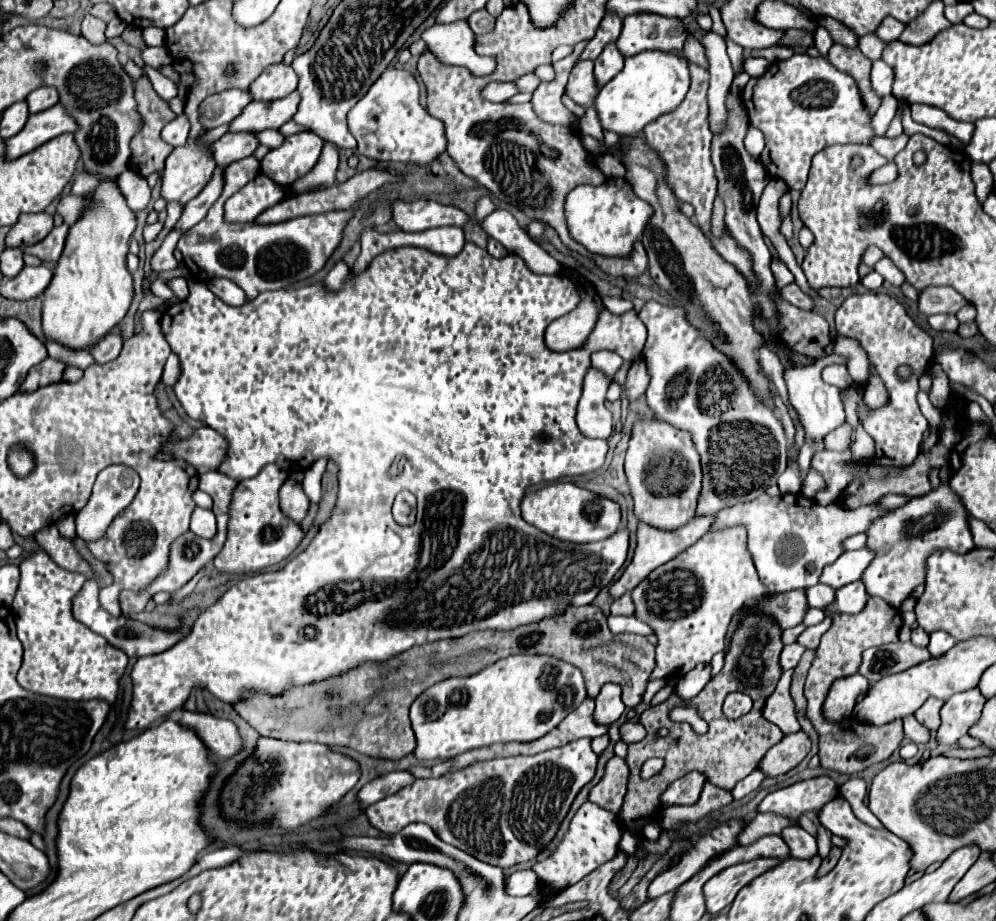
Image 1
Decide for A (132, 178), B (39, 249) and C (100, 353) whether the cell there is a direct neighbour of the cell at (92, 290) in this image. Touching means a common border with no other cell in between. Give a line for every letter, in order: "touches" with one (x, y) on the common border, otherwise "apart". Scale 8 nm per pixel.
A: touches (124, 197)
B: touches (64, 244)
C: touches (102, 337)

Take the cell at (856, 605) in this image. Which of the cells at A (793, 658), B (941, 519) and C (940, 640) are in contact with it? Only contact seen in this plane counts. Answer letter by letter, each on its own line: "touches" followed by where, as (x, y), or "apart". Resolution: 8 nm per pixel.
A: apart
B: touches (865, 588)
C: apart

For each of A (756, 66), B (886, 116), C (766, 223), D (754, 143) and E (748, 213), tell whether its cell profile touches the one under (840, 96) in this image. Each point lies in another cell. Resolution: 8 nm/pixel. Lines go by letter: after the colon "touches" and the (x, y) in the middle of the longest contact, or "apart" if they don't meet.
A: touches (763, 74)
B: touches (871, 124)
C: touches (784, 181)
D: touches (763, 135)
E: touches (745, 109)

